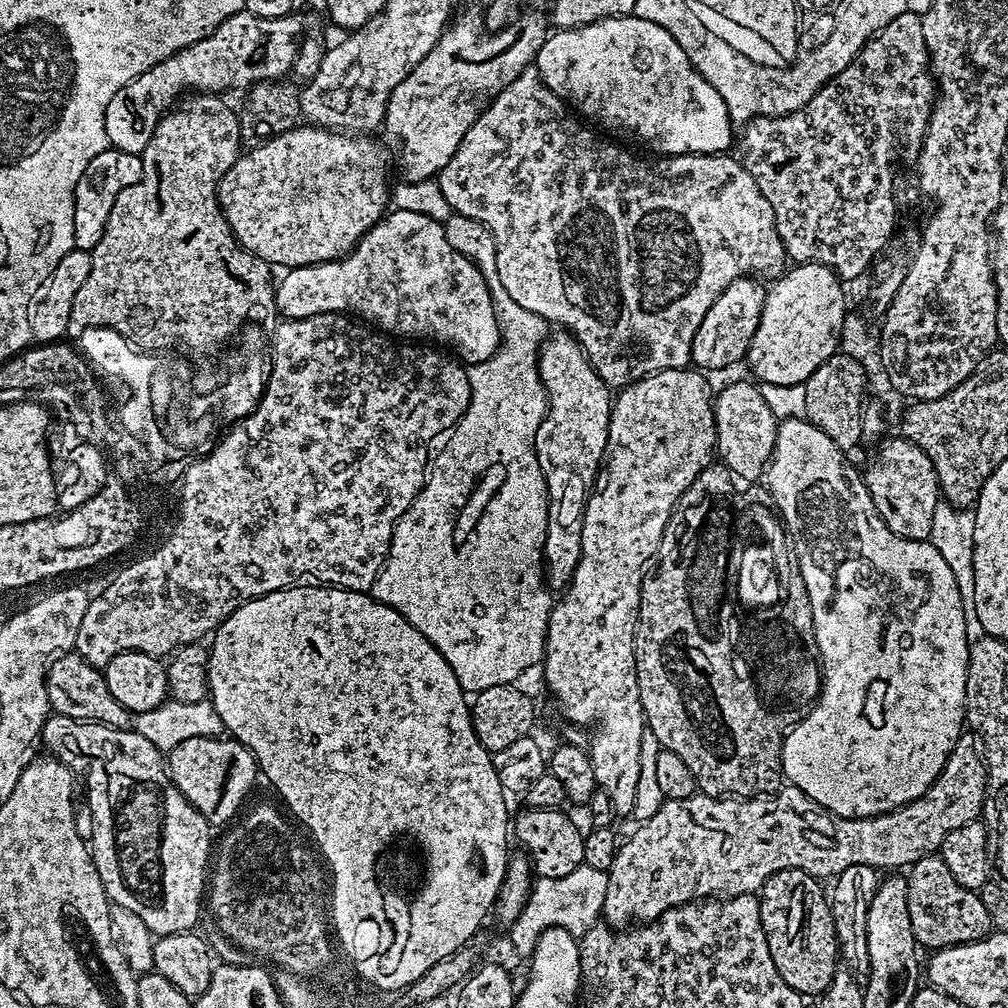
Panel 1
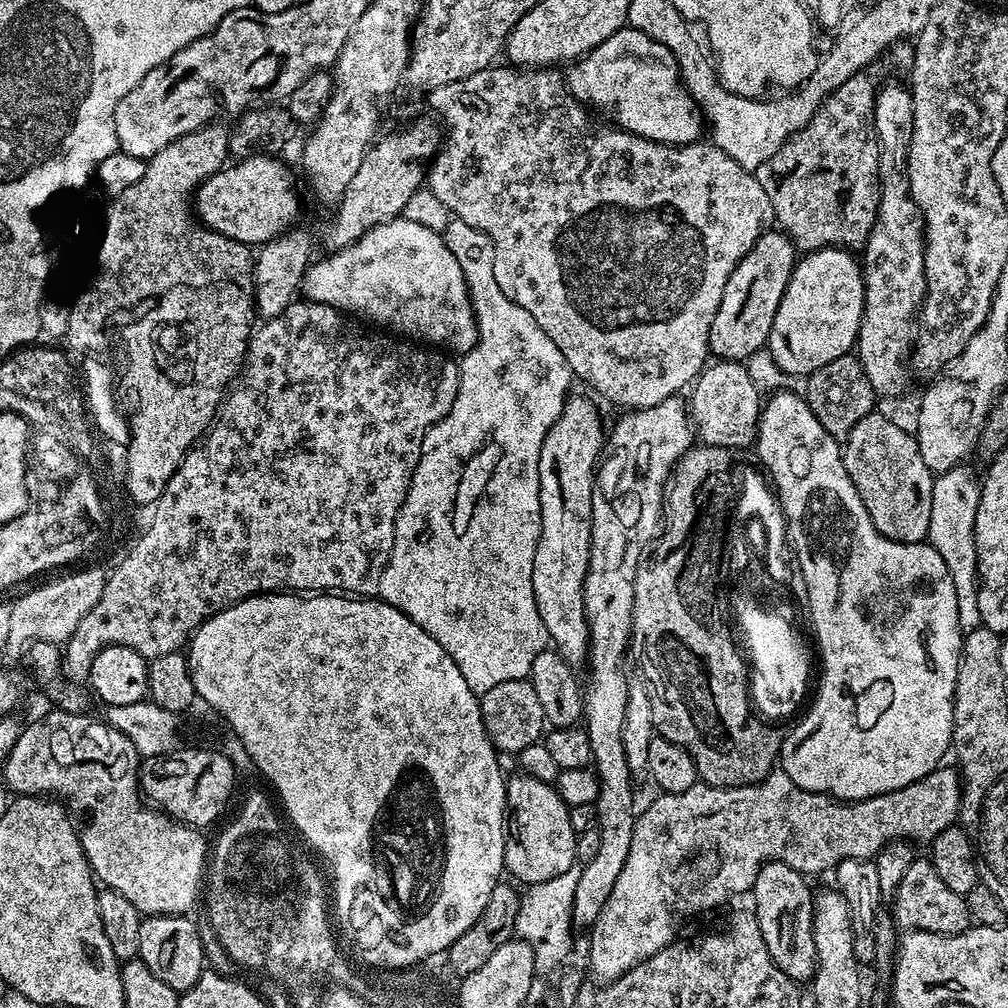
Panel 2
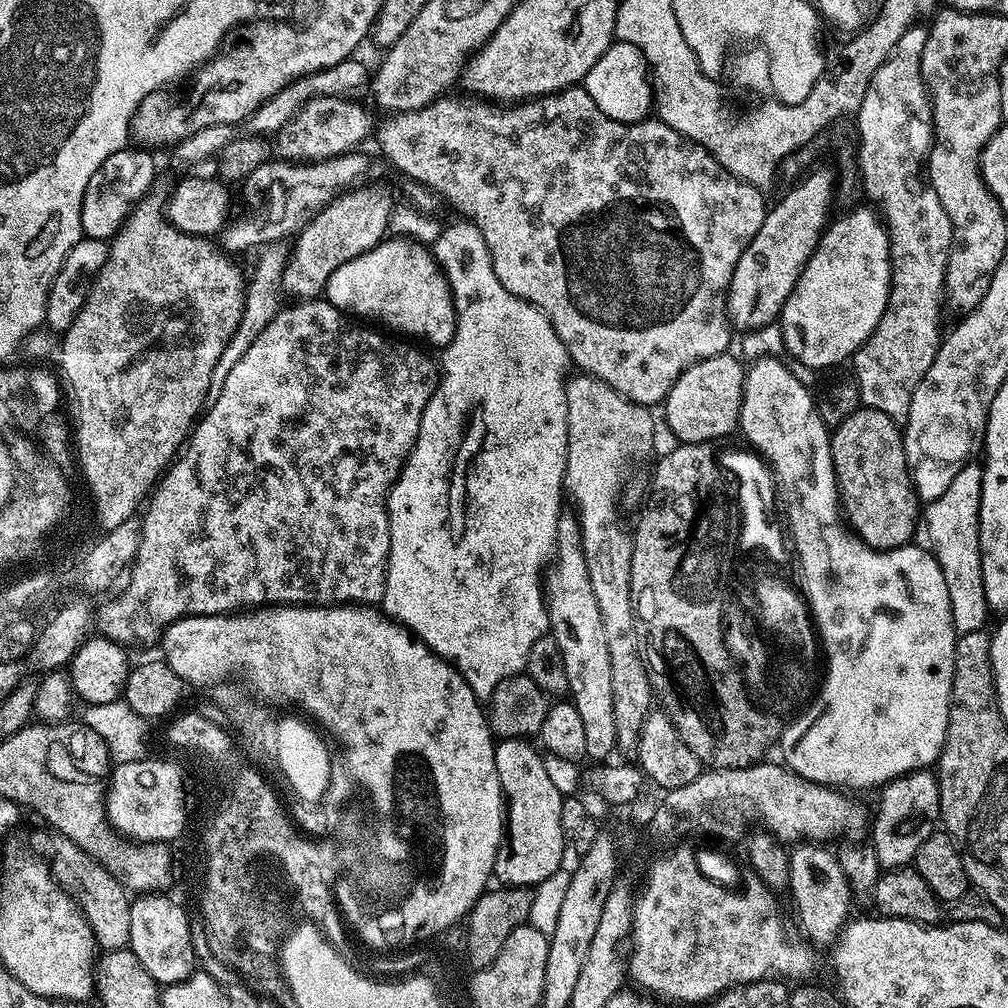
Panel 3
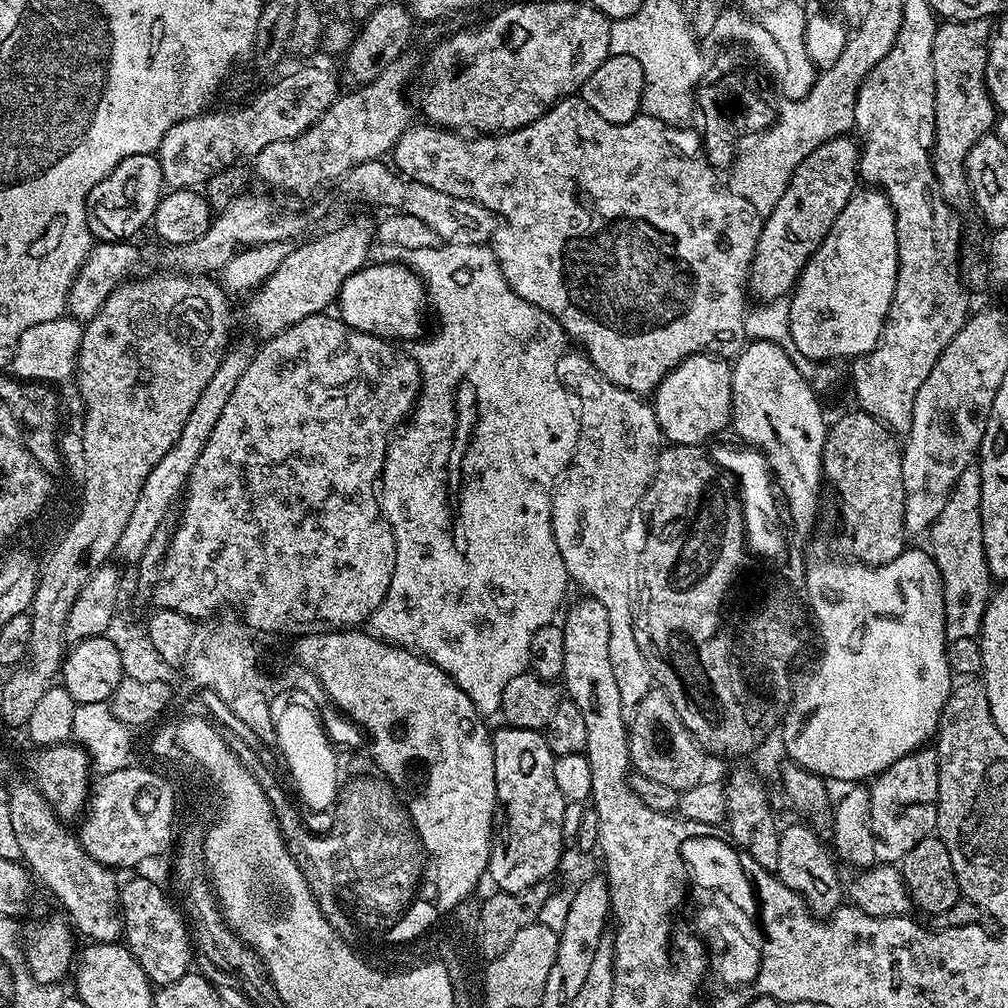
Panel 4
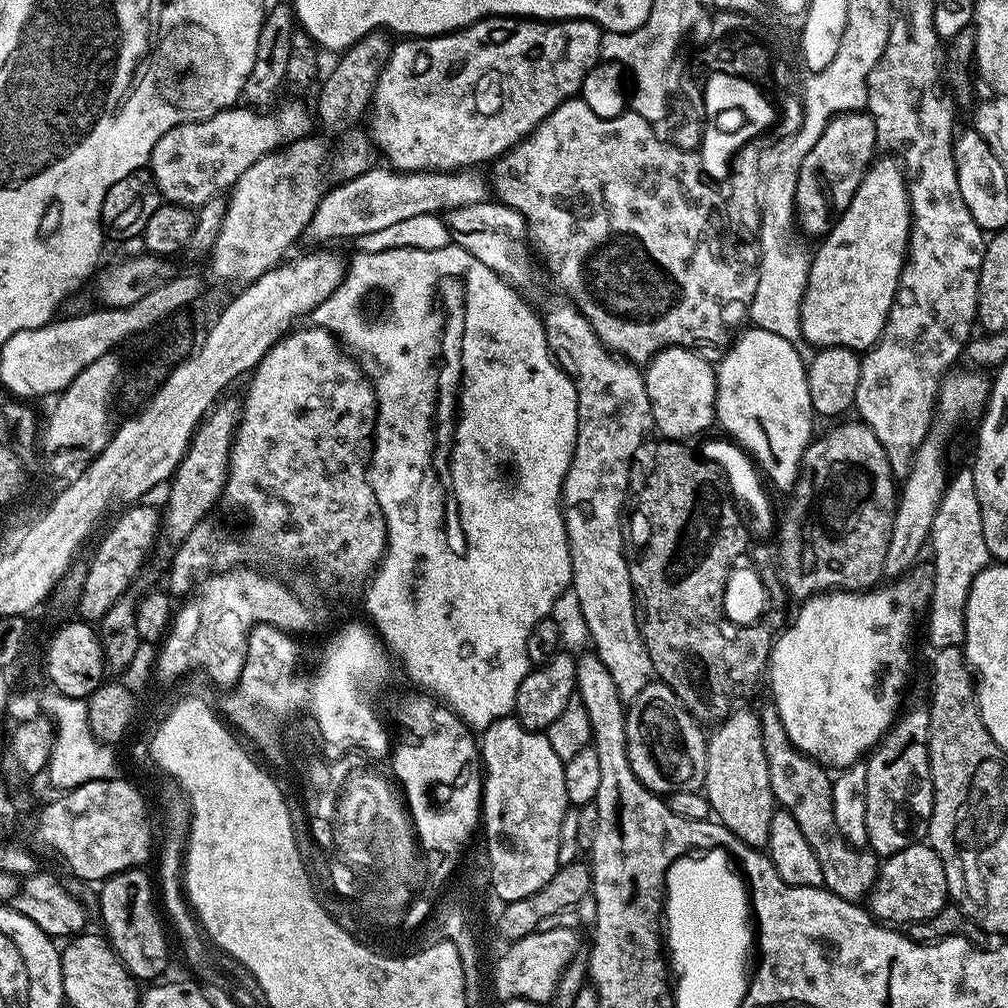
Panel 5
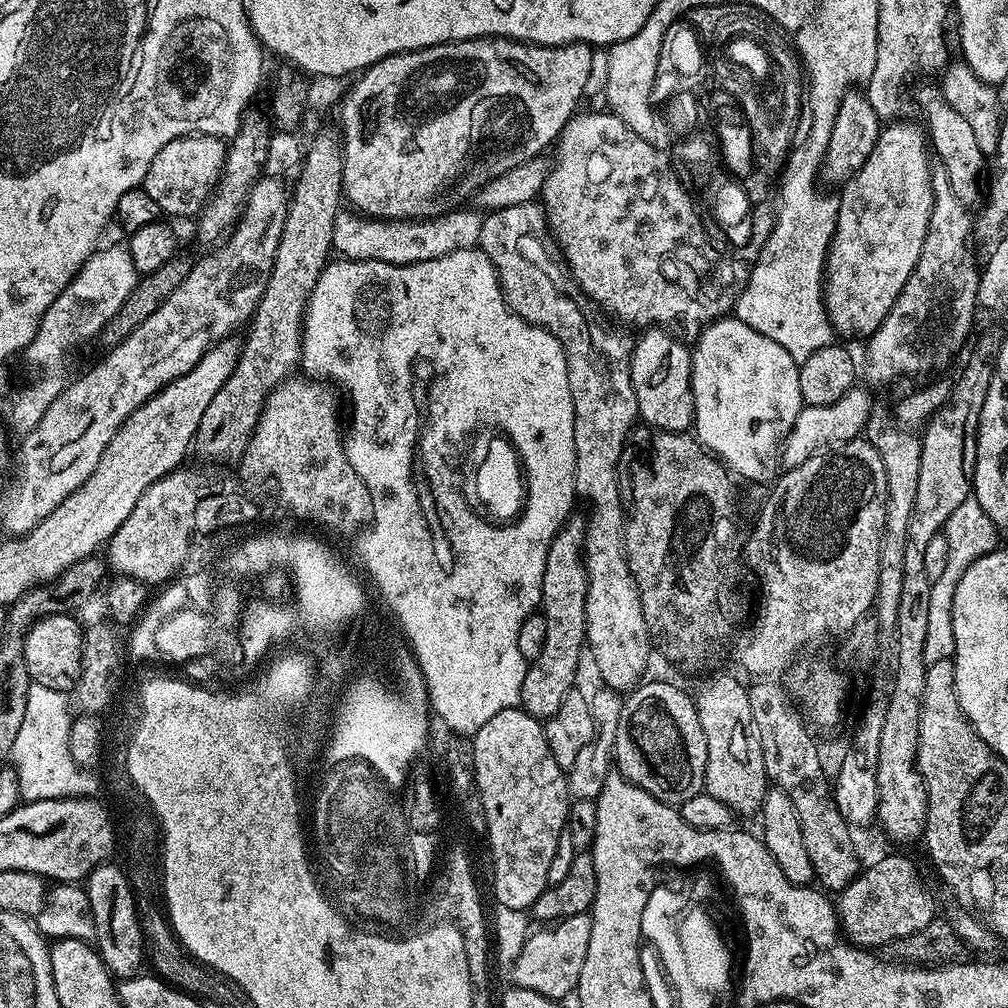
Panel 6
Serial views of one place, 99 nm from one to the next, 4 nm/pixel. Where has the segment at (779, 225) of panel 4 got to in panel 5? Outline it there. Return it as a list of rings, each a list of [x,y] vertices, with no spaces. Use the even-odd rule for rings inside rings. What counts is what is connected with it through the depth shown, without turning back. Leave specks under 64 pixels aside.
[[[867,111],[843,112],[828,123],[826,130],[822,130],[822,138],[818,138],[810,154],[802,158],[802,166],[796,175],[794,202],[796,224],[801,233],[809,232],[815,238],[827,233],[836,217],[850,206],[877,152],[876,127]]]

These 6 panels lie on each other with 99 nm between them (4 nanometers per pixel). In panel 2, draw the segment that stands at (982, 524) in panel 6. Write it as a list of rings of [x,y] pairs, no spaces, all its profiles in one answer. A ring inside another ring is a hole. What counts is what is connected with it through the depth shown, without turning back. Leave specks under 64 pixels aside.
[[[964,466],[951,468],[939,473],[933,479],[930,530],[927,538],[927,543],[931,544],[934,550],[938,550],[938,554],[942,554],[942,562],[946,562],[946,570],[950,570],[950,579],[954,582],[954,595],[958,597],[958,622],[960,631],[964,634],[981,627],[978,614],[980,575],[976,553],[976,519],[982,484],[966,469],[967,467]]]

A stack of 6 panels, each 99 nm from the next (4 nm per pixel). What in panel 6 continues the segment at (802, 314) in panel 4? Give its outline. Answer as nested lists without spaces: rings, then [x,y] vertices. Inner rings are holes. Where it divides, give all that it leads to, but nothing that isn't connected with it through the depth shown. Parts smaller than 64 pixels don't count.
[[[892,122],[881,131],[870,158],[848,179],[839,193],[840,209],[828,258],[824,262],[824,309],[833,329],[844,336],[867,338],[882,326],[886,314],[894,306],[906,278],[914,270],[922,254],[922,242],[926,238],[926,226],[932,209],[932,176],[926,152],[926,136],[910,122]]]

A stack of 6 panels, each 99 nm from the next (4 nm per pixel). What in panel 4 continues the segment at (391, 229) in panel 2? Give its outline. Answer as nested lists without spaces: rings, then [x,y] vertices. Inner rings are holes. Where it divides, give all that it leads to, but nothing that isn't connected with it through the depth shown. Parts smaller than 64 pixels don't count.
[[[369,262],[350,274],[340,287],[338,315],[345,324],[357,328],[359,332],[368,332],[389,342],[401,342],[421,335],[419,332],[424,328],[424,311],[427,313],[430,305],[424,281],[407,263],[392,263]]]

